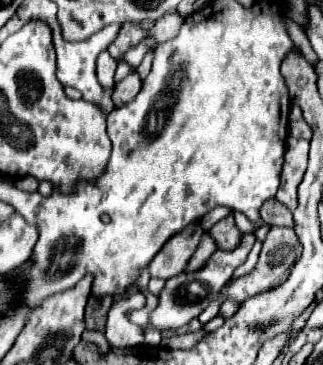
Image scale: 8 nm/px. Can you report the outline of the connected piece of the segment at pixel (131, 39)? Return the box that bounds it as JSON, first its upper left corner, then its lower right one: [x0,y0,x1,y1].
[108,23,152,61]

